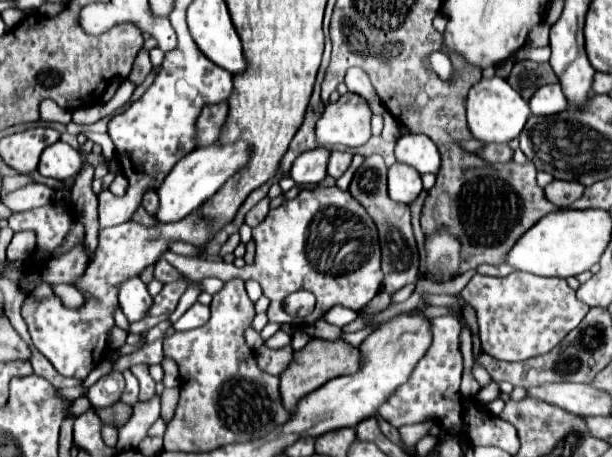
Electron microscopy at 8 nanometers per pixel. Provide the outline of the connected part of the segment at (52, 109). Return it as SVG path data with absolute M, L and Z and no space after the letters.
M43 100L41 102L41 120L69 124L71 122L71 112L65 110L65 108L59 108L53 100Z

